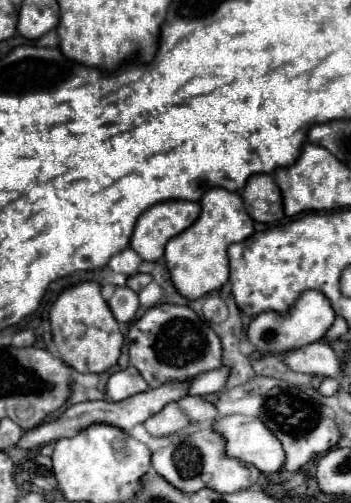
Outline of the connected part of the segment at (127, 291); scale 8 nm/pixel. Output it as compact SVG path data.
M119 286L119 288L115 288L115 292L107 304L109 304L113 316L117 318L117 322L131 322L139 308L139 298L131 288Z

